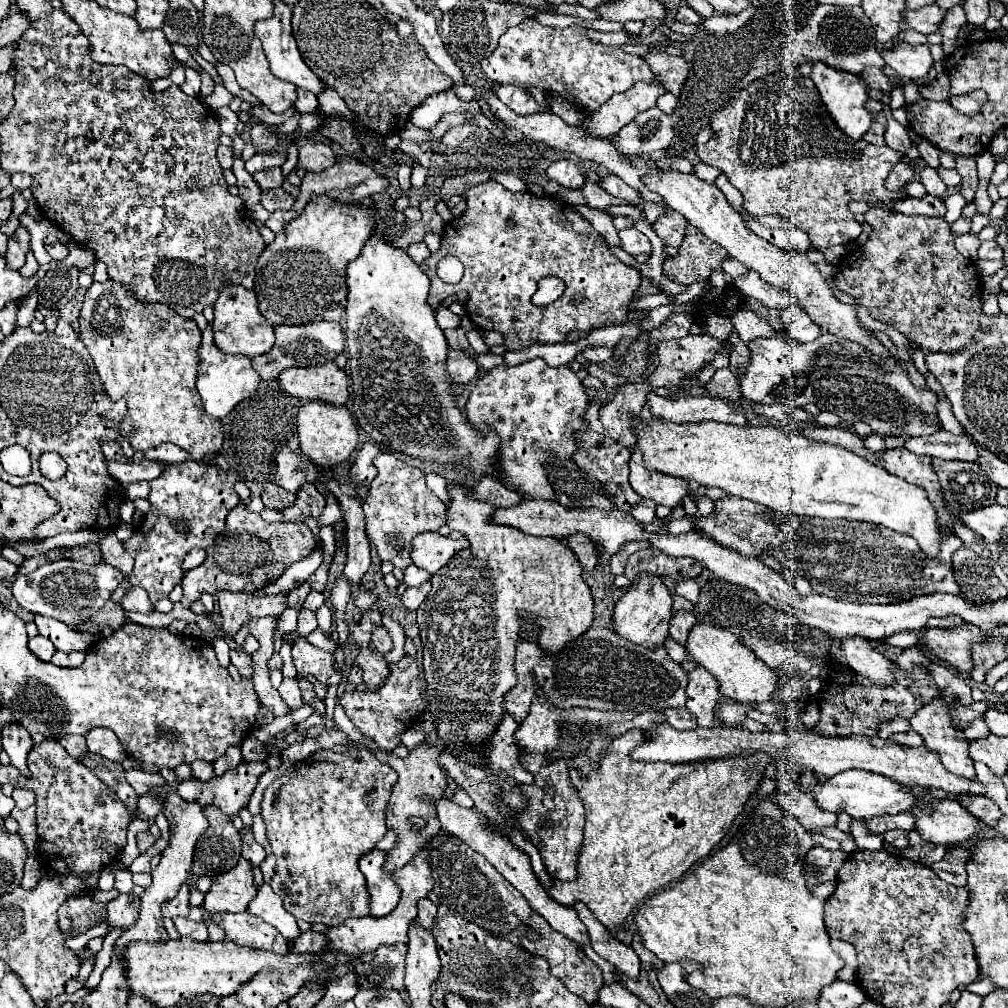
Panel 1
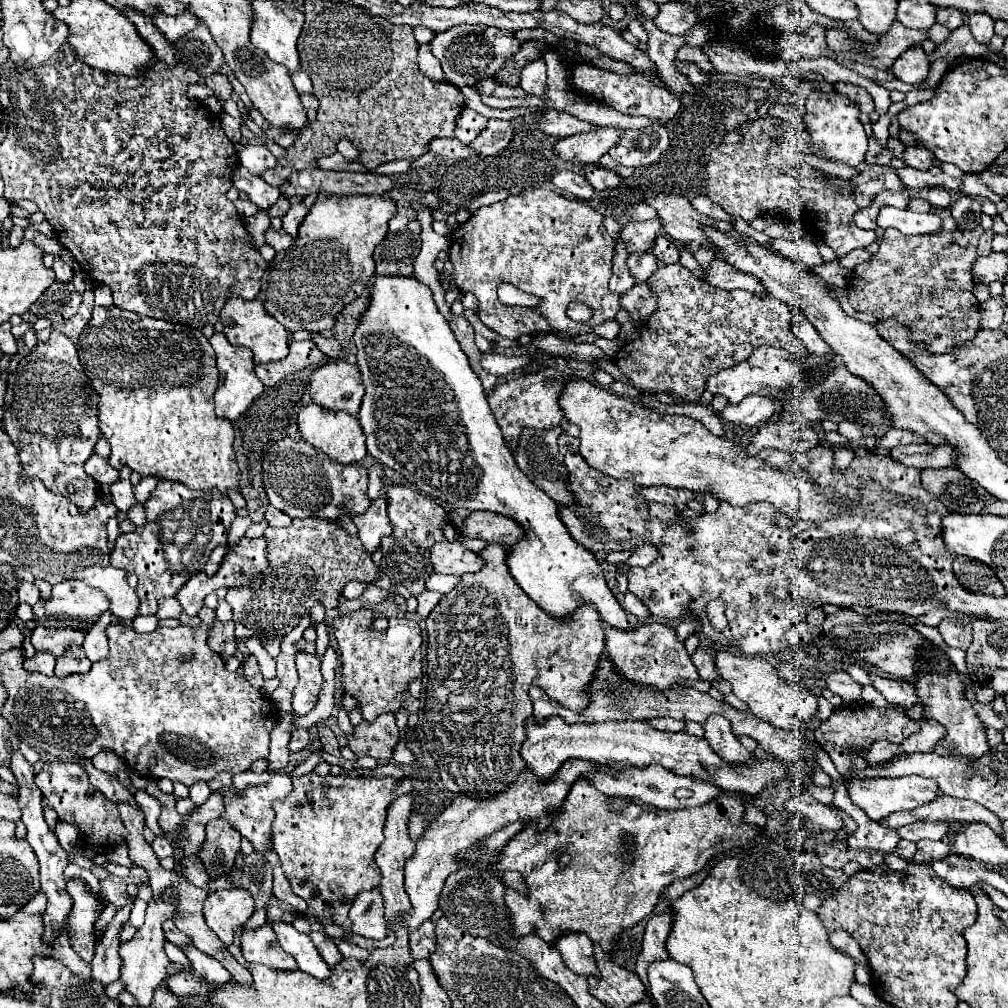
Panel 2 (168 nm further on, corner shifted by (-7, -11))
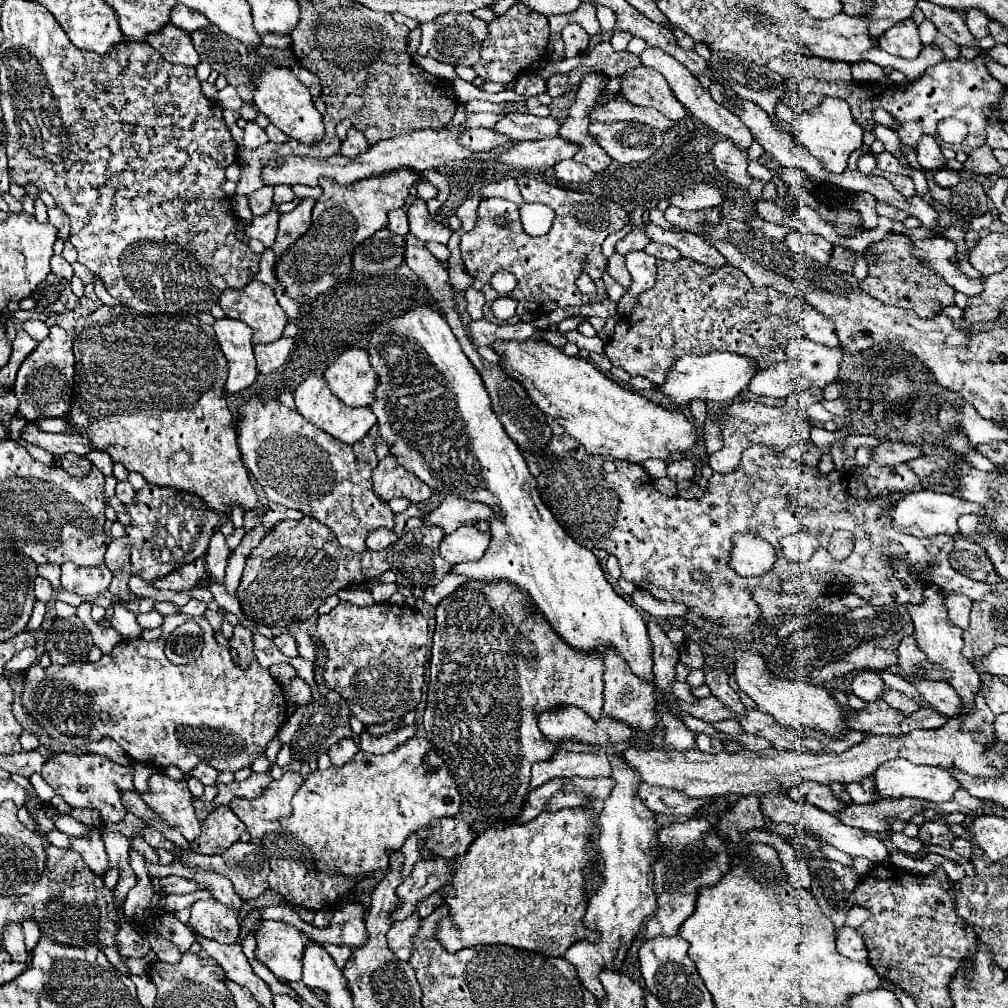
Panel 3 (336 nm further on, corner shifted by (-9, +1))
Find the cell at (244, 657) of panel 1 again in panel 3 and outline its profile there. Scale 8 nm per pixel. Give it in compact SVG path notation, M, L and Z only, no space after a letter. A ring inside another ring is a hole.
M207 608L205 618L209 620L209 624L211 624L211 628L213 628L215 632L221 632L221 626L223 626L223 620L225 620L225 616L223 616L221 610L209 610L209 608Z

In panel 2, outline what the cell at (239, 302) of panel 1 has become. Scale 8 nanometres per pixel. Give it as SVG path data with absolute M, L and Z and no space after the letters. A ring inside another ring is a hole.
M237 296L229 298L227 304L223 306L219 320L223 322L223 332L227 336L227 340L235 346L247 346L253 350L253 360L255 364L267 364L267 362L277 362L281 358L285 358L285 354L289 352L289 332L285 330L283 324L279 324L273 316L269 316L261 304L261 300L241 300Z

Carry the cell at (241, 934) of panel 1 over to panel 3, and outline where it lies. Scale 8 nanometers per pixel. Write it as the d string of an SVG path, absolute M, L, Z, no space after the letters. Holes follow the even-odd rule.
M261 920L255 940L257 960L265 964L281 982L301 980L303 948L311 942L307 936L299 934L297 928L285 922Z

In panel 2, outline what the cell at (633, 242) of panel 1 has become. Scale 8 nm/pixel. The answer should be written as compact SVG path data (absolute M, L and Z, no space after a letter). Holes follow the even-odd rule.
M631 254L627 258L627 266L629 266L631 276L639 284L639 282L645 282L653 274L653 270L657 268L657 260L651 254Z

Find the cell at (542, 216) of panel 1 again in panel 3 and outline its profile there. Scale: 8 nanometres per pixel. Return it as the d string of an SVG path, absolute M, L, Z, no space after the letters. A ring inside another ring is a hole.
M519 176L517 184L519 184L519 190L525 202L539 202L539 204L551 206L555 210L555 220L547 236L533 238L525 234L521 220L519 220L519 206L515 202L509 202L503 198L481 200L479 210L477 210L477 224L473 230L461 236L459 248L461 248L461 256L463 256L467 272L473 278L479 278L485 282L483 286L483 294L487 300L485 320L493 324L503 324L499 318L491 314L491 304L499 298L499 292L491 288L489 280L499 270L507 270L517 278L517 288L509 294L509 298L515 298L519 306L517 306L515 318L507 320L509 324L519 322L521 314L525 312L531 312L535 316L545 316L561 306L603 302L607 298L607 292L605 292L601 274L607 270L607 260L601 254L601 244L611 232L627 226L627 212L611 200L585 194L585 192L563 190L559 186L551 186L537 178ZM497 220L503 220L505 224L497 224ZM583 272L587 272L595 280L597 284L595 296L585 296L577 292L575 280Z

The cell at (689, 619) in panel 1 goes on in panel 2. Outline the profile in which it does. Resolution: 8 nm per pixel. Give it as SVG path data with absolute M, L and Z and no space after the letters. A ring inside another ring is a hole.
M697 648L695 654L691 656L691 660L693 660L693 664L695 664L695 668L703 680L707 680L707 682L719 682L721 680L721 676L715 670L715 662L705 648Z

